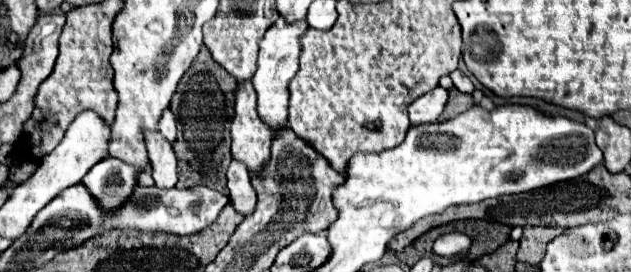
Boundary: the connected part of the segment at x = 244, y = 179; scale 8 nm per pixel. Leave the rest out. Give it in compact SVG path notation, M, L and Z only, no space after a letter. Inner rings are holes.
M232 161L228 167L228 191L230 191L230 203L234 205L236 213L242 213L244 217L248 217L250 213L254 213L254 205L256 205L256 193L254 187L250 185L250 173L248 169L238 163Z

